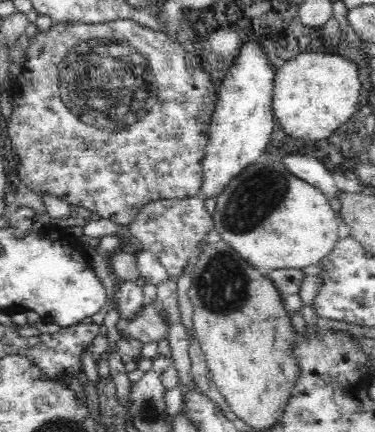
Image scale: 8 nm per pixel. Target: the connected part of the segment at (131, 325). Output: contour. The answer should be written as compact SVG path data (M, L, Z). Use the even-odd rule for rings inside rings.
M158 301L145 303L143 311L138 313L130 322L127 323L126 337L137 339L141 343L157 343L161 339L168 339L167 331L169 324L163 320L160 311L156 309Z

